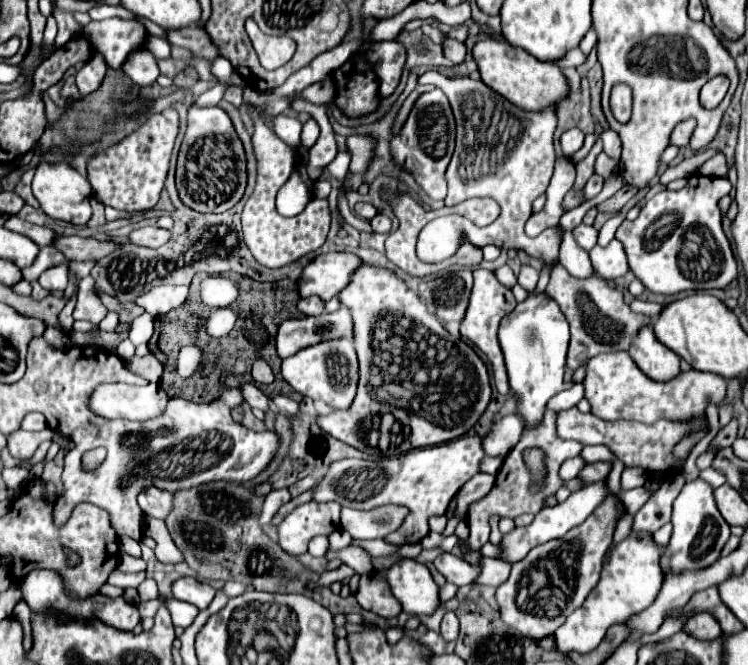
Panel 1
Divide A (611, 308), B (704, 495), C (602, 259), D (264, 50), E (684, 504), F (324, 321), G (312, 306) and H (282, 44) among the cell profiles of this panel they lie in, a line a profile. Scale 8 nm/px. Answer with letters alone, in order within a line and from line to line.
A
B E
C
D H
F
G

